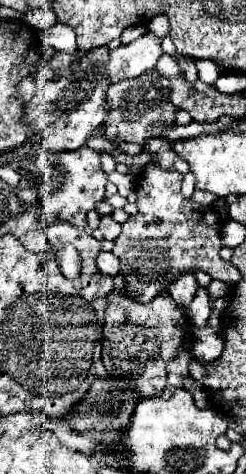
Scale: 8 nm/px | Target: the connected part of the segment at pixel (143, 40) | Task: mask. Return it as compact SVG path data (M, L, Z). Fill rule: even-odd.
M148 32L148 36L140 36L128 46L120 46L116 50L110 50L106 70L110 84L122 82L124 78L134 78L138 74L144 74L154 68L158 58L162 56L160 38Z

